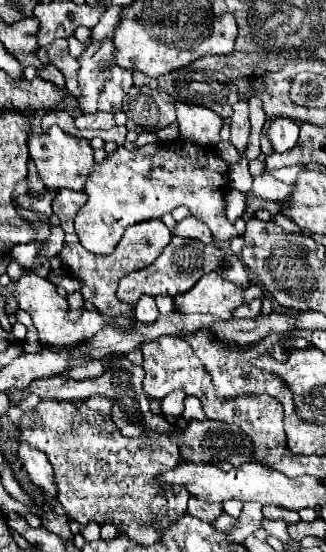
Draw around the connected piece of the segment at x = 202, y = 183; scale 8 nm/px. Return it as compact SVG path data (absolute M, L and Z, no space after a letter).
M188 141L152 143L130 153L118 147L102 163L96 163L94 171L86 179L84 191L88 203L76 215L76 233L82 247L92 253L112 253L126 227L160 219L173 209L186 205L190 213L206 223L214 235L214 241L228 241L238 237L234 225L226 219L224 191L228 189L228 163L222 161L216 149L202 145L190 145Z

